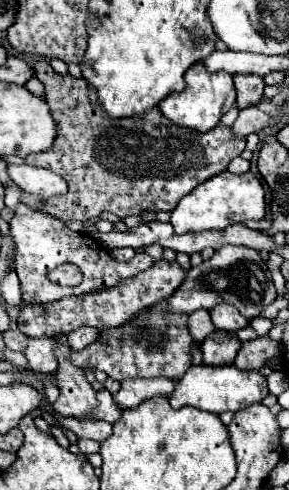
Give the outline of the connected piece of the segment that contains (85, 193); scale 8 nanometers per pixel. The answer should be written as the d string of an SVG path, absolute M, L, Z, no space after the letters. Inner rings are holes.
M43 59L33 69L35 77L45 85L45 101L57 123L57 137L49 151L29 155L25 163L42 163L42 166L49 163L46 165L49 169L52 163L57 163L55 173L67 181L69 191L63 197L56 196L56 208L41 211L64 223L89 221L103 211L115 213L121 219L141 215L141 211L173 211L187 193L225 171L229 161L245 149L245 139L235 137L231 127L223 123L199 133L167 121L157 107L151 107L143 115L111 119L99 107L95 89L83 77L63 77Z

